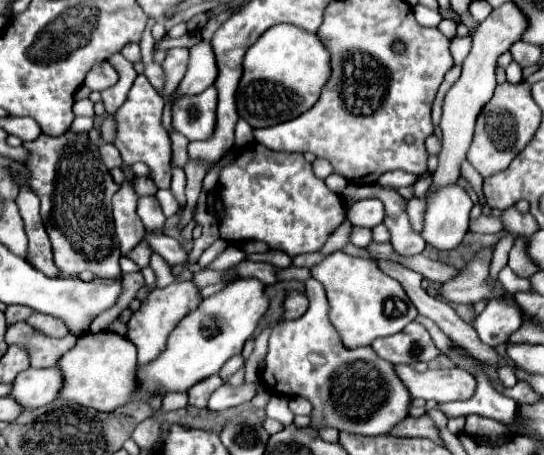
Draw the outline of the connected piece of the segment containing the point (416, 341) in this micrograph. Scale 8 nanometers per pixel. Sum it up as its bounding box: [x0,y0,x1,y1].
[370,322,440,364]

